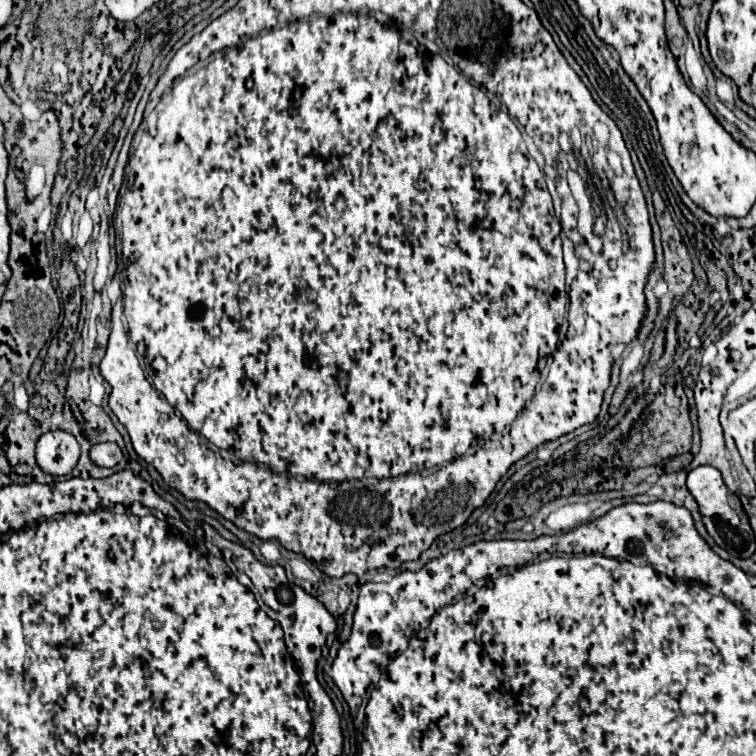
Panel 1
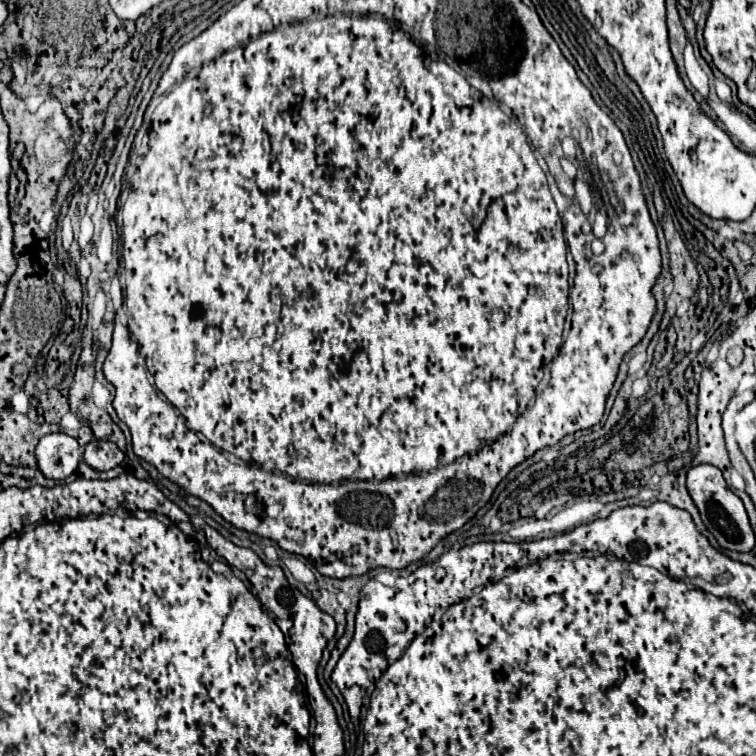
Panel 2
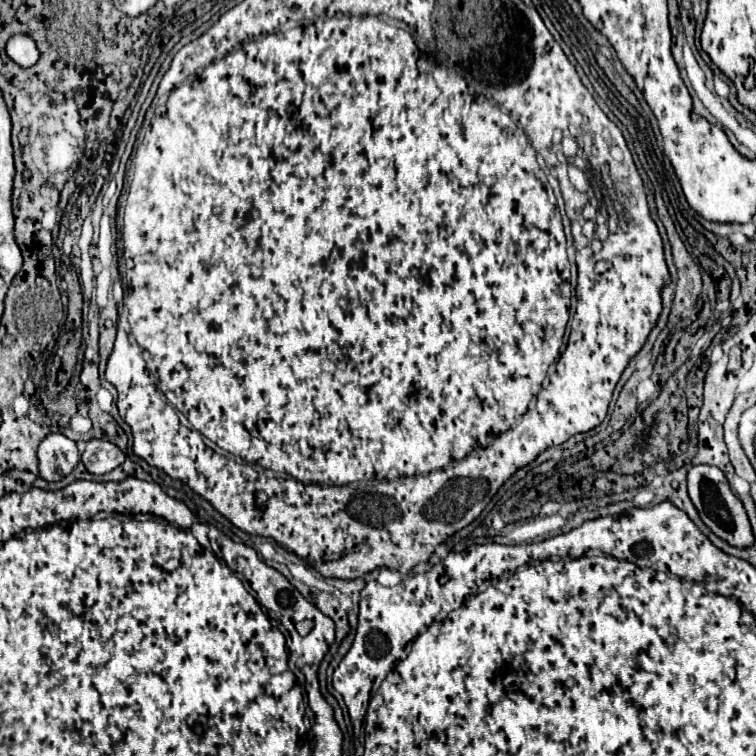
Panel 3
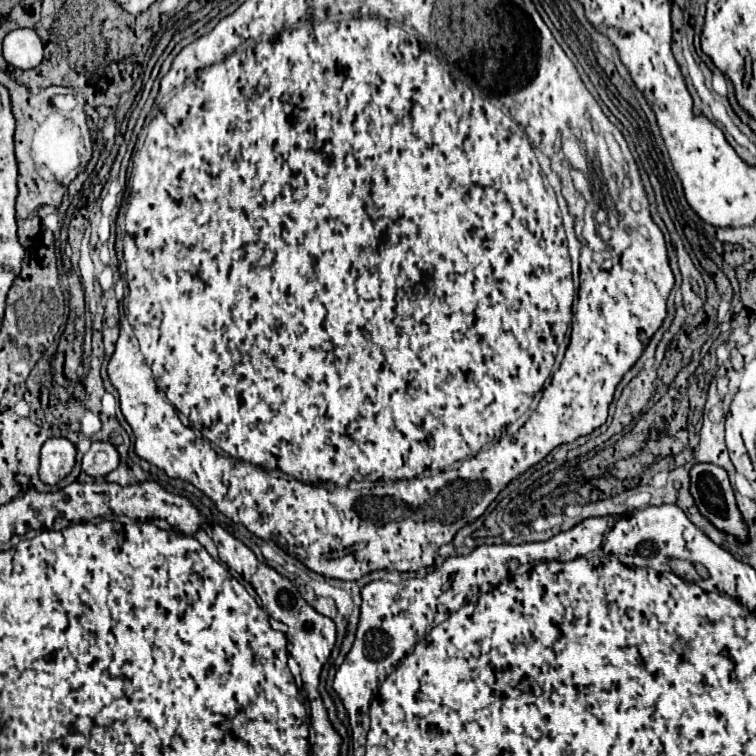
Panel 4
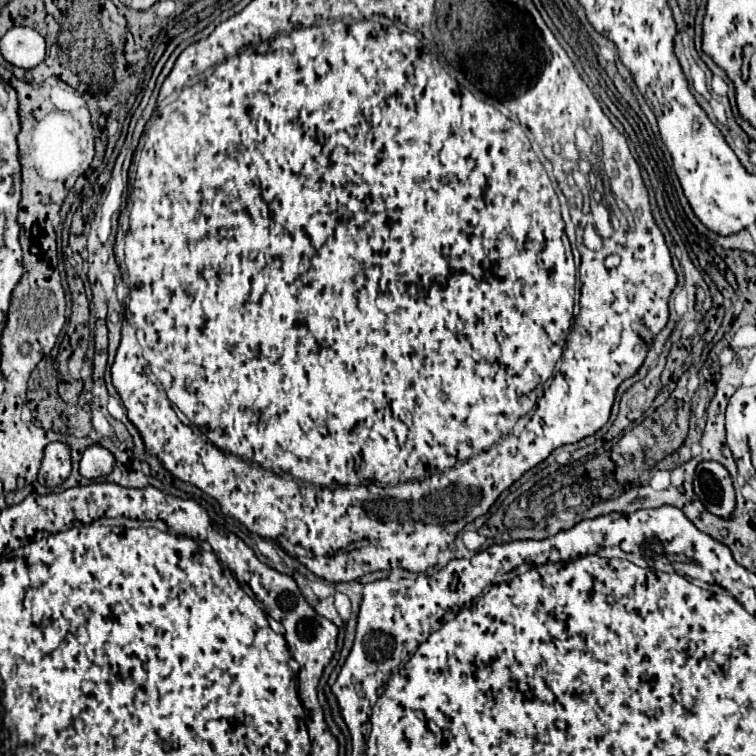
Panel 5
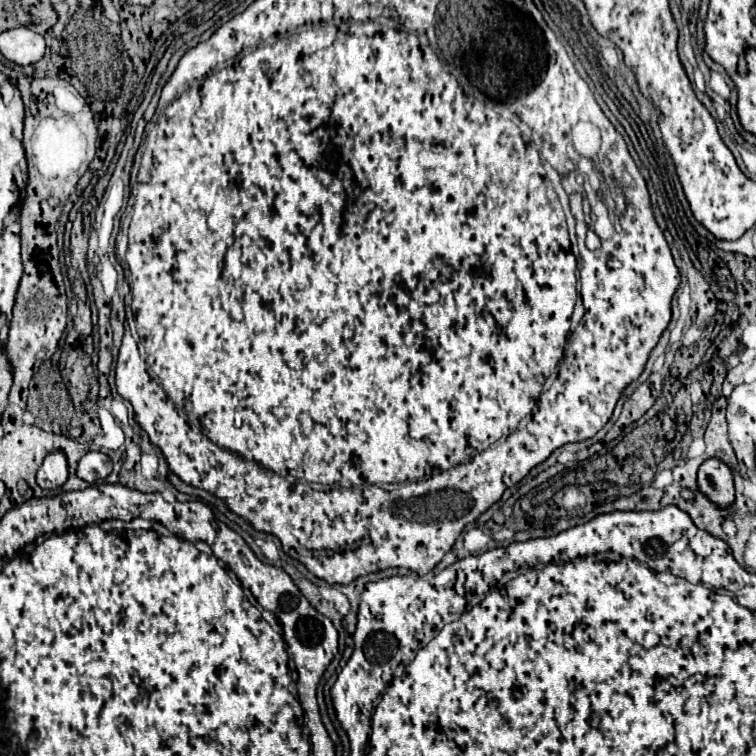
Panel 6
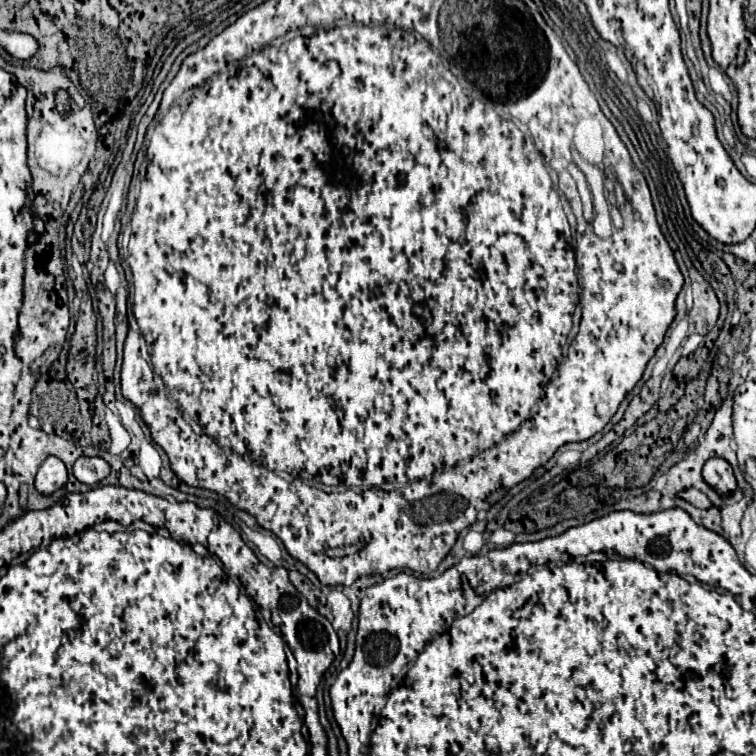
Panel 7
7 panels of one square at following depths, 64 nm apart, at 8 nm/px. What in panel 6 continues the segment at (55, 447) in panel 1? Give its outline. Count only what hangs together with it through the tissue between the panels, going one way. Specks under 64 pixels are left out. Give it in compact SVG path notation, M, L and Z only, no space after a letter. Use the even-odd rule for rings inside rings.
M62 452L48 454L44 458L44 464L38 470L38 486L42 490L54 490L54 488L60 488L66 480L68 480L66 456Z

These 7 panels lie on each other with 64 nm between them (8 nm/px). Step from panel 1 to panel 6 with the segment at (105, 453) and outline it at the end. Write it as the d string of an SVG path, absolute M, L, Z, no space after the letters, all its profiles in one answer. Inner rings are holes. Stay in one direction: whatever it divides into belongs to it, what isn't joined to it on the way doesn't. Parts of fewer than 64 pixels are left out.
M88 452L78 462L78 478L82 478L88 484L94 484L98 480L104 480L112 472L112 460L102 452Z

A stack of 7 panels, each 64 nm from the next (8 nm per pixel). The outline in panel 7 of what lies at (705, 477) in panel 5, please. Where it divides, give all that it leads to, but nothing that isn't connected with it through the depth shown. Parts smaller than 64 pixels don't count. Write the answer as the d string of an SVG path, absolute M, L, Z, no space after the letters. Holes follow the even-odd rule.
M710 458L702 470L702 476L718 494L730 494L736 490L734 470L724 458Z

